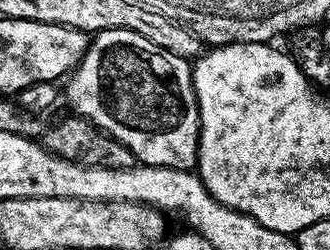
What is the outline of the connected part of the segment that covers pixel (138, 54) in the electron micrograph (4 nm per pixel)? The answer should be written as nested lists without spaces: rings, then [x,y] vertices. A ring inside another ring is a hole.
[[[107,29],[92,36],[85,56],[68,76],[63,99],[73,106],[72,114],[89,119],[100,131],[119,141],[146,167],[170,167],[193,171],[197,165],[197,142],[201,132],[201,114],[197,111],[197,94],[193,88],[193,68],[189,59],[179,57],[159,45],[151,45],[147,37],[127,29]]]

